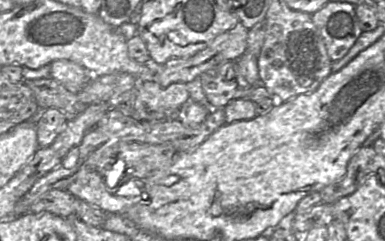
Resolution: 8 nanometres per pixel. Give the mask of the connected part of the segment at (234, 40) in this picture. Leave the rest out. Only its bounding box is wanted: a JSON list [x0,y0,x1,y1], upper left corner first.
[156,23,248,87]

